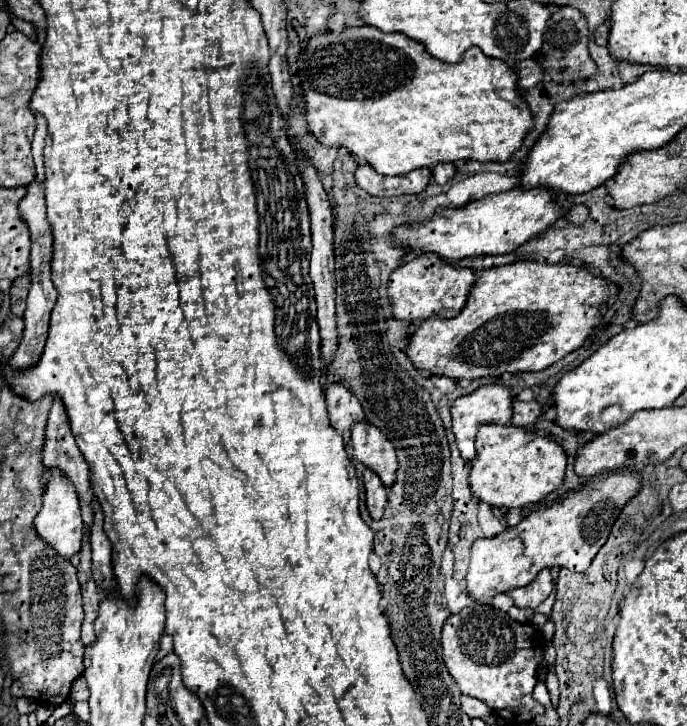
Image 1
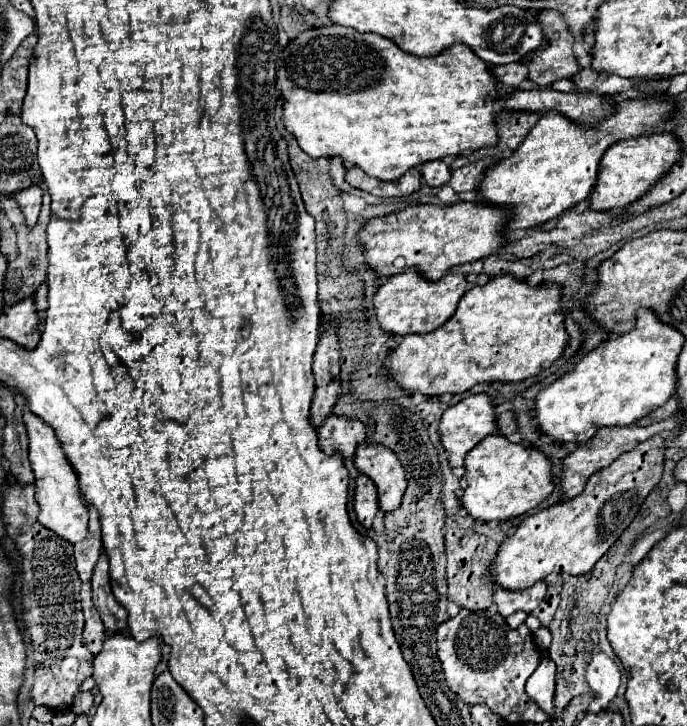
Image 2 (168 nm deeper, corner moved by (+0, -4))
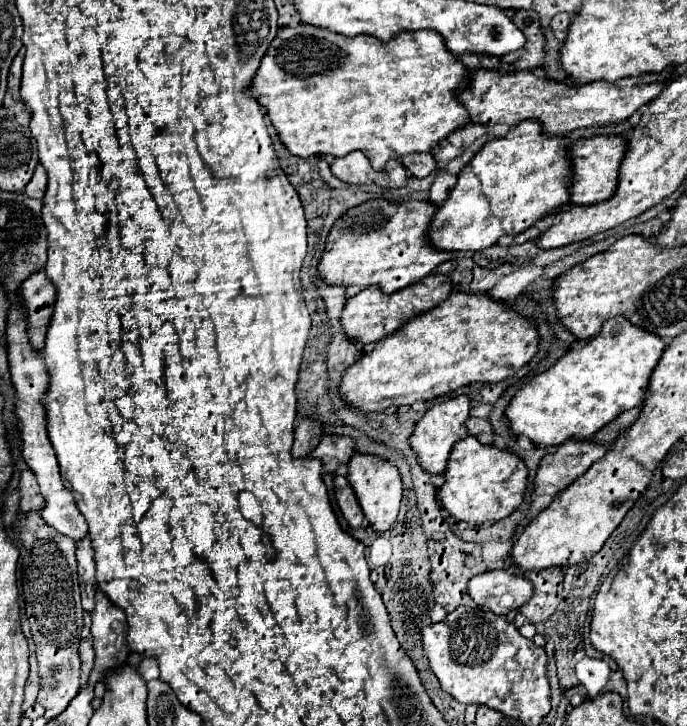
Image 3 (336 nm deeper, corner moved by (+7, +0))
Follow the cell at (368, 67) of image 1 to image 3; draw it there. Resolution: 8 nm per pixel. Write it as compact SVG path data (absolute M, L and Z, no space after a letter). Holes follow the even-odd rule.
M299 24L295 28L281 28L275 36L275 40L271 42L271 46L267 48L263 60L261 60L261 66L259 70L255 72L253 80L251 80L251 96L257 96L257 102L267 108L267 114L271 118L271 124L275 126L277 134L279 134L279 140L283 142L283 146L293 154L293 156L315 156L315 154L331 154L335 158L341 158L353 150L361 150L373 164L375 170L383 170L383 166L389 162L389 160L397 160L405 154L411 154L411 152L431 152L431 146L433 144L439 144L443 138L447 138L453 130L457 130L459 126L467 124L469 122L469 114L465 110L465 106L457 100L457 92L461 88L465 80L465 66L445 48L445 42L441 38L441 34L433 32L433 30L417 30L417 32L411 32L411 30L405 30L405 32L399 32L397 36L393 36L389 42L381 42L379 38L375 36L341 36L341 34L335 34L331 30L323 30L323 28L315 28L315 26L309 26L309 24Z

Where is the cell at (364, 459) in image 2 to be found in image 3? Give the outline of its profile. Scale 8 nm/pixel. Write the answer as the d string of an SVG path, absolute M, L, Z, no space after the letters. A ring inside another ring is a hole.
M355 454L349 462L349 472L347 472L347 480L359 500L359 506L365 514L365 520L369 522L369 526L375 532L385 532L389 530L399 514L399 502L401 502L401 476L397 472L397 468L387 462L381 460L379 456L371 456L371 454Z

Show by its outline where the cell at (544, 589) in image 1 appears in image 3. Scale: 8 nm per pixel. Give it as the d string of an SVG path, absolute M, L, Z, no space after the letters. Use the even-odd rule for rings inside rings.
M491 570L473 576L467 584L467 594L481 608L495 614L507 614L521 608L533 594L533 584L527 578L507 570Z

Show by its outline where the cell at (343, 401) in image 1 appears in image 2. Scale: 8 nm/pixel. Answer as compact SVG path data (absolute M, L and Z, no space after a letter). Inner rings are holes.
M330 414L318 428L318 438L320 448L328 456L340 452L344 458L350 458L354 456L356 446L366 440L366 430L360 420Z

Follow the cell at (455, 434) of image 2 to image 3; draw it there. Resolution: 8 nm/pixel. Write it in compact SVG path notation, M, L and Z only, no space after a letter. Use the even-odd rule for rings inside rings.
M455 396L455 398L449 398L441 404L433 404L427 410L427 414L415 424L413 434L409 438L409 446L413 448L421 468L425 468L425 472L429 472L429 474L443 474L445 472L447 458L449 458L453 444L467 438L465 420L469 418L469 410L471 410L469 398L467 396Z

